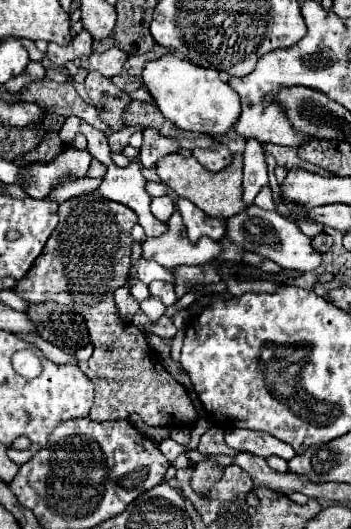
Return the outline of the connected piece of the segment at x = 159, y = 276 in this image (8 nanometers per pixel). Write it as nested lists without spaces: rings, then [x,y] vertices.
[[[144,258],[138,260],[138,278],[144,284],[150,284],[154,280],[164,280],[164,282],[174,282],[172,270],[166,270],[158,266],[156,262],[144,262]]]

